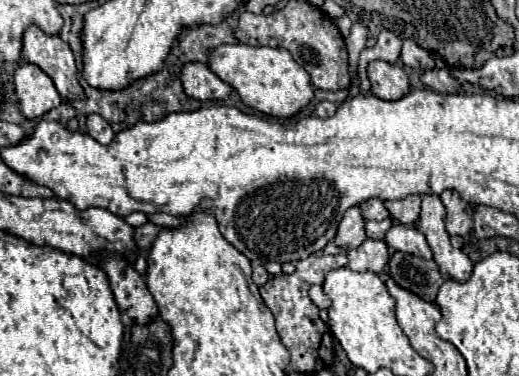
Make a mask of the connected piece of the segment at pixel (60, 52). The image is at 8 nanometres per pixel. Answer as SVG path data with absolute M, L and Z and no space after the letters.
M29 25L23 33L21 59L39 65L55 83L57 93L63 99L83 99L83 89L77 81L75 57L67 43L59 35L47 35L37 25Z

